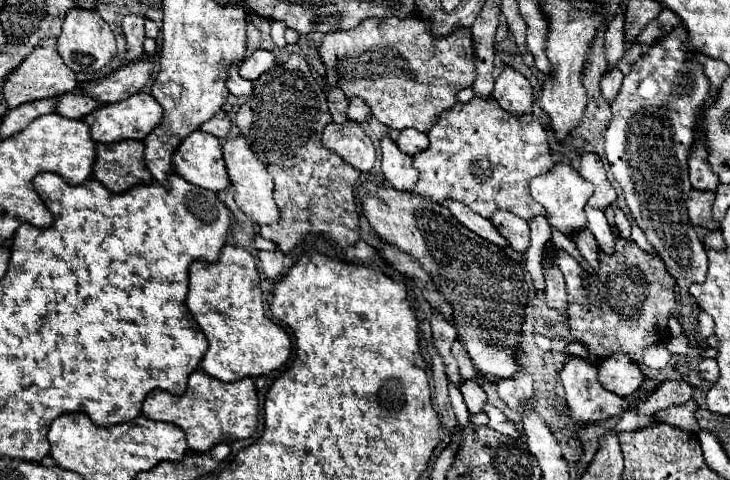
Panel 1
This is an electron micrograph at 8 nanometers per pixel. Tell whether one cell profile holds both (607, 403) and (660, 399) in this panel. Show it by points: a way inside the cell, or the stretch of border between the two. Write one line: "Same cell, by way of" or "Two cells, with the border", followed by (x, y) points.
Two cells, with the border (634, 409), (640, 401), (648, 398), (648, 395), (651, 395), (656, 390), (656, 387), (662, 384), (662, 381)

